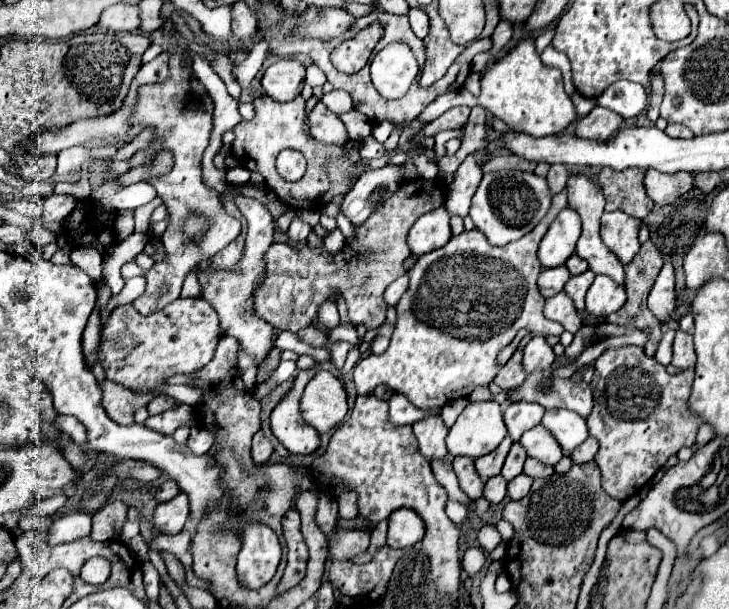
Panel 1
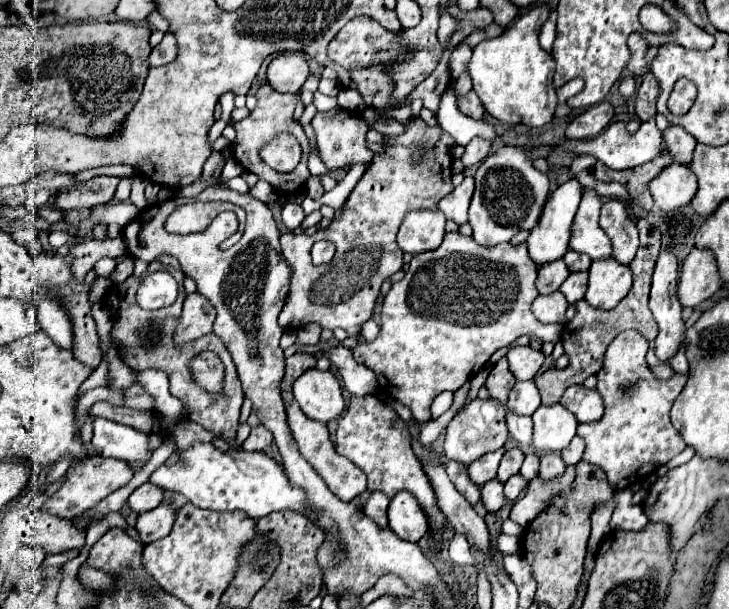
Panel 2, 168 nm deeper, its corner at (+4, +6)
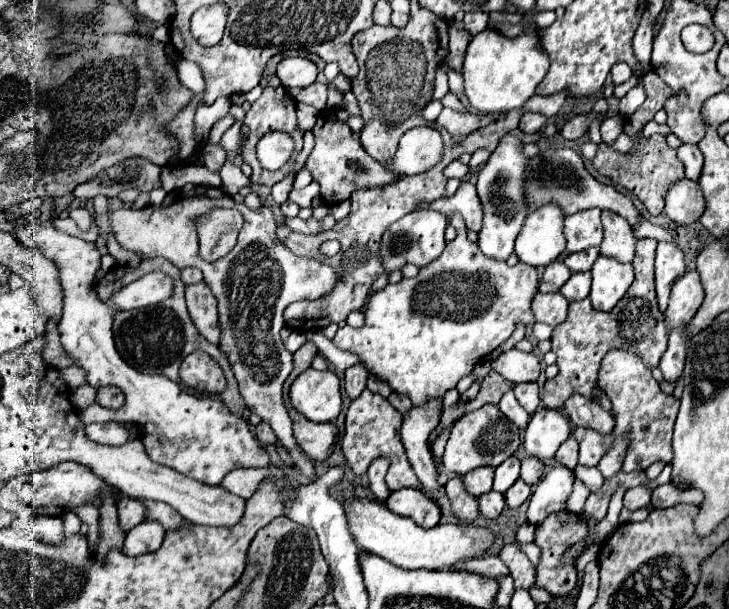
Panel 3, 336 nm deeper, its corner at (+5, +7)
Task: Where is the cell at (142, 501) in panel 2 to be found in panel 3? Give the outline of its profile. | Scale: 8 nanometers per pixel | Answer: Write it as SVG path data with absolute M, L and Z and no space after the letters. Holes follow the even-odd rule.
M127 496L121 498L117 502L117 510L119 510L119 520L123 520L125 530L131 530L133 526L145 520L145 504L137 498L127 498Z

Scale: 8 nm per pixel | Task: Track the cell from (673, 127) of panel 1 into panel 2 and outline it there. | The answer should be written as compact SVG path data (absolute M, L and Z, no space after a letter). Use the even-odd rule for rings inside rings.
M670 125L664 131L664 143L668 145L674 163L680 163L680 165L690 165L692 163L692 153L696 149L696 139L690 137L682 127Z

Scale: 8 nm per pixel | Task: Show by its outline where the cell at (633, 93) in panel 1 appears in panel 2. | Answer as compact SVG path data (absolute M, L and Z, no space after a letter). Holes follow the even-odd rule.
M630 75L622 77L618 91L620 91L622 97L632 97L636 93L636 81L634 81L634 77L630 77Z

